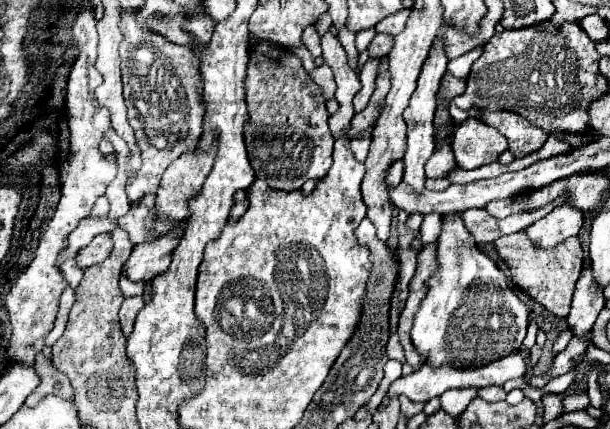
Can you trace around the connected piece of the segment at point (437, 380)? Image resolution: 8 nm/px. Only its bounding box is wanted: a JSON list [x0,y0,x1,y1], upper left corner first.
[388,352,526,402]

